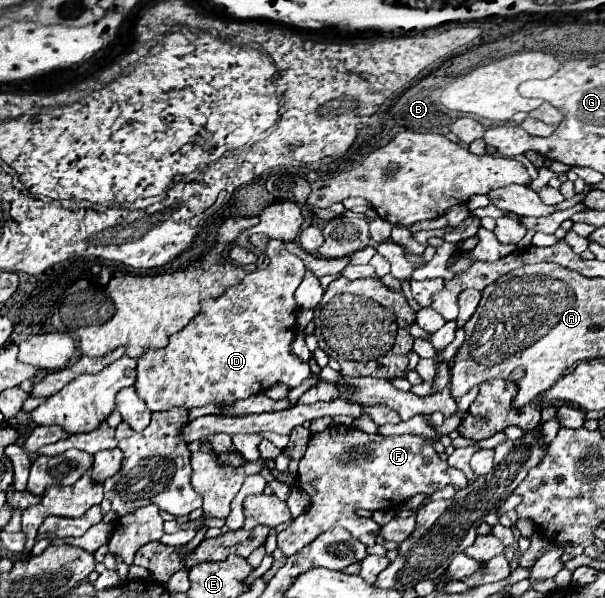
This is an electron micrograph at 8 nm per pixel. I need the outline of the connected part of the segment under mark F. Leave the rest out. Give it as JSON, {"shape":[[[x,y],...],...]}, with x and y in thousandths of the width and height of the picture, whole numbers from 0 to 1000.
{"shape":[[[547,712],[537,722],[524,722],[511,736],[511,749],[494,773],[491,813],[511,826],[514,846],[507,856],[484,866],[484,873],[458,893],[458,916],[481,930],[511,906],[517,906],[527,893],[564,880],[583,900],[600,906],[603,913],[617,913],[623,906],[626,876],[617,866],[597,866],[590,849],[626,853],[626,849],[656,849],[669,836],[686,826],[712,829],[739,809],[749,809],[755,819],[772,813],[769,793],[762,786],[745,783],[739,773],[726,766],[716,742],[722,736],[689,726],[666,729],[626,729],[603,726],[590,716],[574,712]]]}

